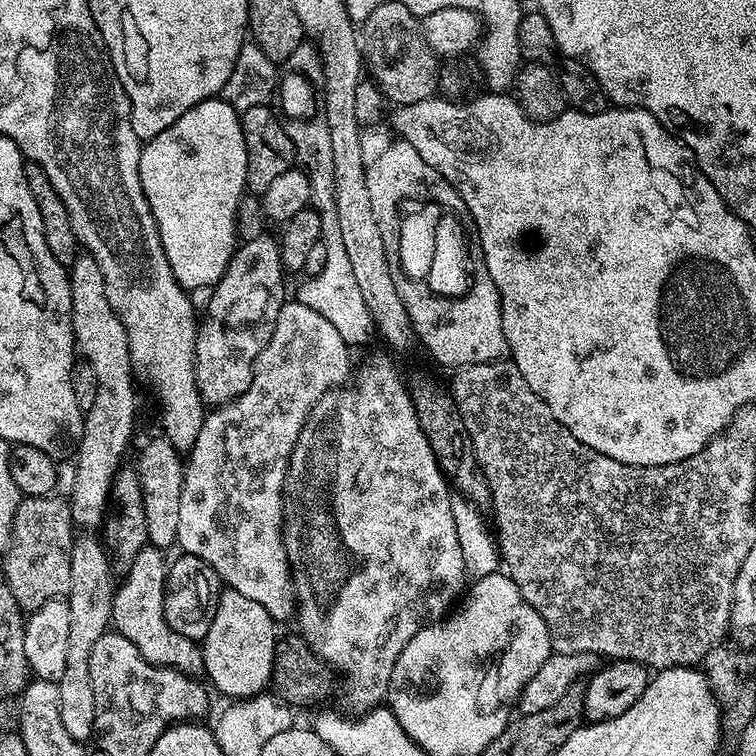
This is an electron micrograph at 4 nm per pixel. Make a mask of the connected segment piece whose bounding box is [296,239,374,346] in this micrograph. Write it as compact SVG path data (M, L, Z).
M343 239L332 240L332 248L326 248L326 262L324 268L316 275L307 277L306 282L298 290L297 303L309 306L318 311L348 345L364 343L374 332L372 317L366 310L358 282L355 281L351 269L350 257L347 255Z

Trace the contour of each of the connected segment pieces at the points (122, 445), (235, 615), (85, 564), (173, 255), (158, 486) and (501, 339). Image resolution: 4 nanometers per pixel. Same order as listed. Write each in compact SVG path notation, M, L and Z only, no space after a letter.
M87 254L77 256L69 271L68 281L72 299L72 336L83 363L88 364L94 370L94 378L98 378L98 394L94 394L94 406L84 413L84 433L74 453L76 473L72 476L70 495L73 521L84 527L81 529L92 530L103 518L104 507L110 504L112 483L125 463L124 455L132 440L132 426L136 422L137 381L132 371L126 330L118 314L114 314L110 298L106 298L106 282L102 282L98 262Z
M225 587L214 610L214 622L210 634L202 641L204 669L212 679L211 687L228 698L259 696L269 687L272 678L272 663L278 639L277 621L272 619L258 602L246 598L238 590Z
M80 534L72 541L70 558L70 590L67 594L70 606L70 643L66 649L66 670L58 681L58 710L62 713L62 726L70 733L70 738L81 742L93 739L94 726L94 686L90 682L90 650L94 642L109 631L112 624L112 598L114 577L103 543L92 534Z
M220 98L203 100L200 106L193 108L189 115L178 118L178 122L170 125L166 132L158 134L143 145L142 165L138 168L138 178L144 179L142 190L146 194L146 202L150 206L150 210L154 214L154 222L158 226L158 234L162 238L162 250L170 262L170 270L174 270L174 278L184 289L189 289L191 284L201 284L205 290L211 289L222 278L225 266L230 262L232 253L238 247L236 211L238 210L241 198L246 195L248 186L248 155L246 154L244 136L240 133L239 115L234 114L232 108L227 107L224 100Z
M156 434L141 450L140 457L134 461L134 467L142 486L148 544L157 549L168 550L168 547L176 544L178 538L178 506L182 502L182 482L186 467L182 453L163 434Z
M482 262L475 265L471 291L460 298L464 302L460 308L456 308L456 304L448 304L448 316L436 316L436 324L432 324L432 349L427 355L445 364L449 370L465 368L467 364L505 359L508 343L502 330L500 295Z

